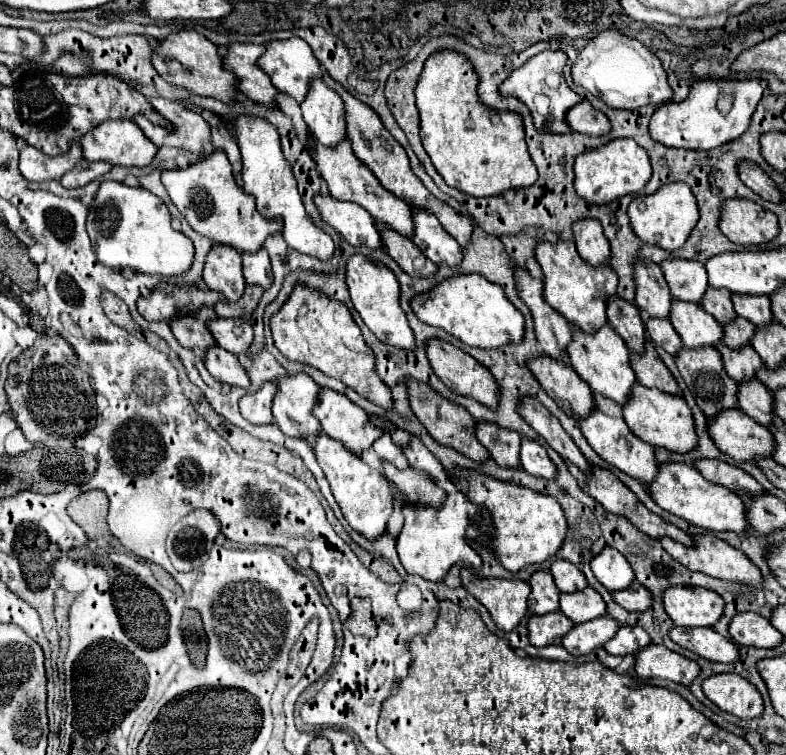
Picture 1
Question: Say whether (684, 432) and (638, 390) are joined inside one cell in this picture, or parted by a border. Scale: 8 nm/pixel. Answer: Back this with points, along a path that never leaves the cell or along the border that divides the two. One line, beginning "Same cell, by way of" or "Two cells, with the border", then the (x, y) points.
Same cell, by way of (656, 416)

